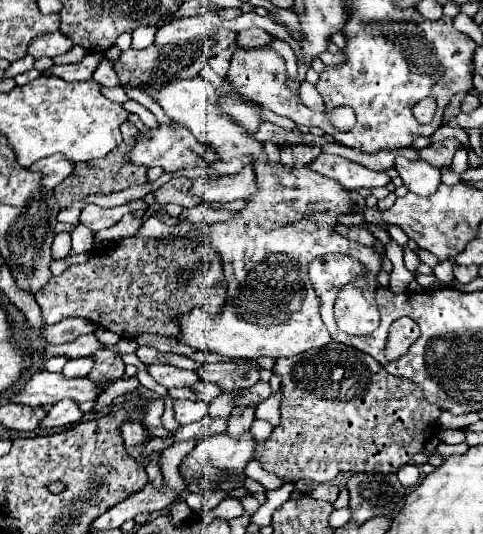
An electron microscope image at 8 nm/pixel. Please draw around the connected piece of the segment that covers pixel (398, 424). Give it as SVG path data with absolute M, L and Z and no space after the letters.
M331 341L323 349L299 353L299 357L279 359L273 371L283 379L281 423L273 427L269 439L255 447L253 457L261 463L265 471L271 471L277 477L285 477L289 481L307 479L313 483L329 483L341 471L395 473L399 467L407 465L415 453L423 449L427 439L433 437L433 425L437 425L442 412L439 405L431 405L425 401L417 385L403 381L403 377L391 377L367 353L335 341Z

